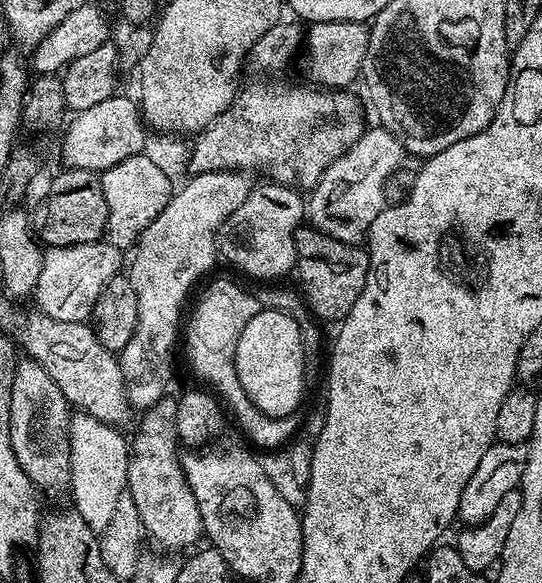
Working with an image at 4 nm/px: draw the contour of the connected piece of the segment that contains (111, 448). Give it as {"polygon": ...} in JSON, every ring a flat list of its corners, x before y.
{"polygon":[[83,412,72,415,70,424,70,487,71,505,76,514,90,524,97,532,110,524,114,516,114,507,118,504,118,496,126,492,127,462,130,453,130,442,120,435,115,426,106,424,94,416]]}

